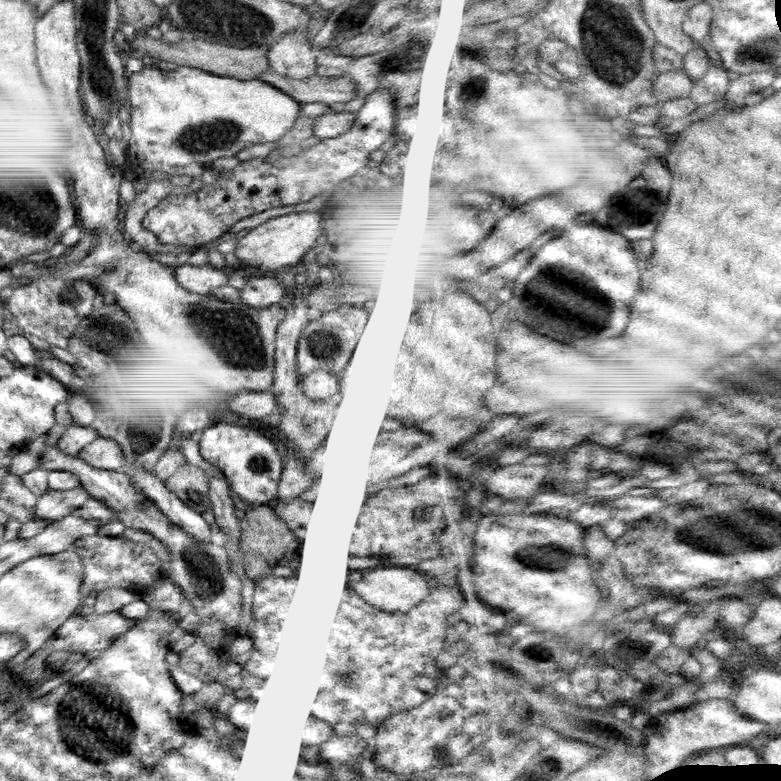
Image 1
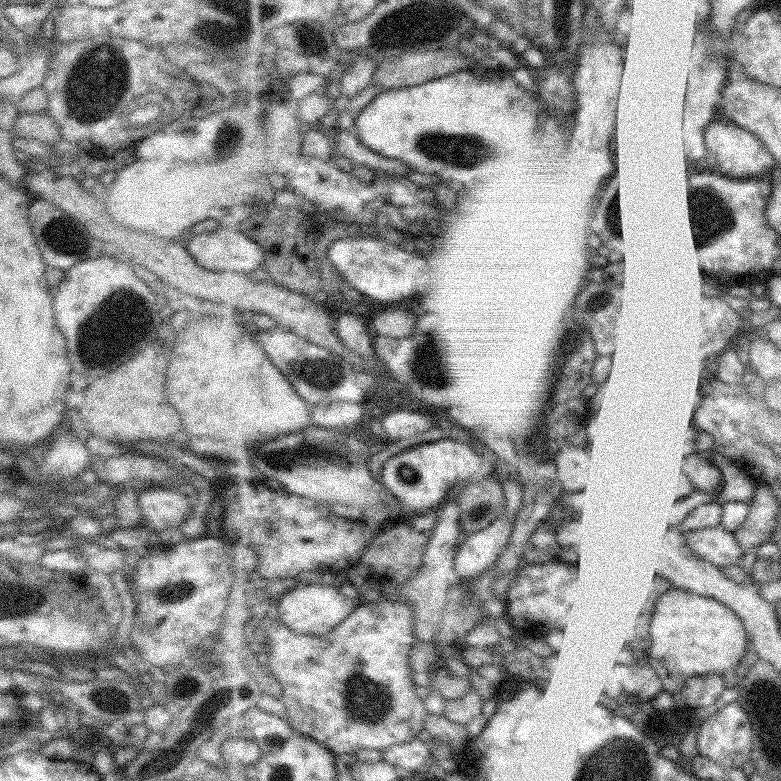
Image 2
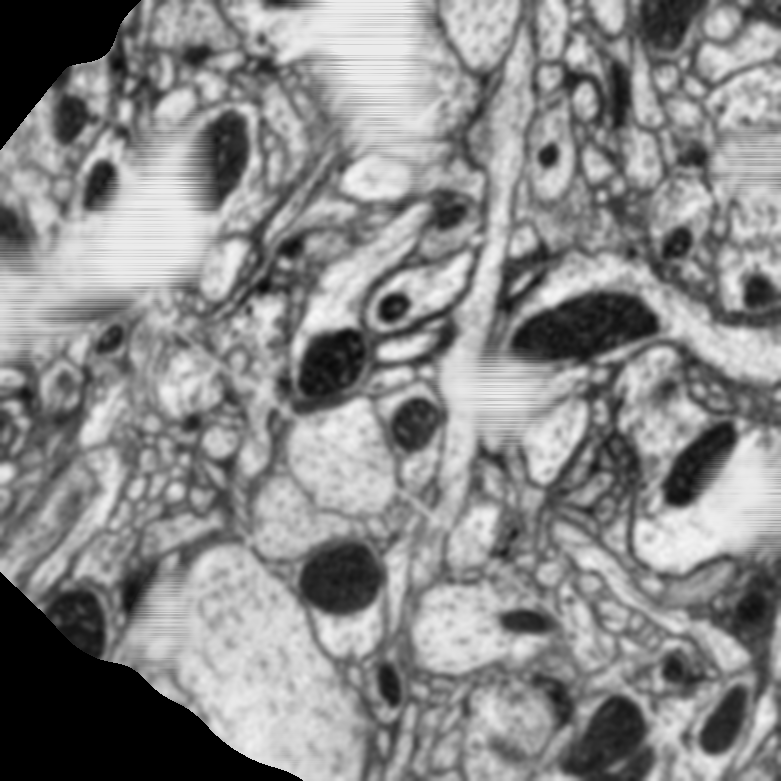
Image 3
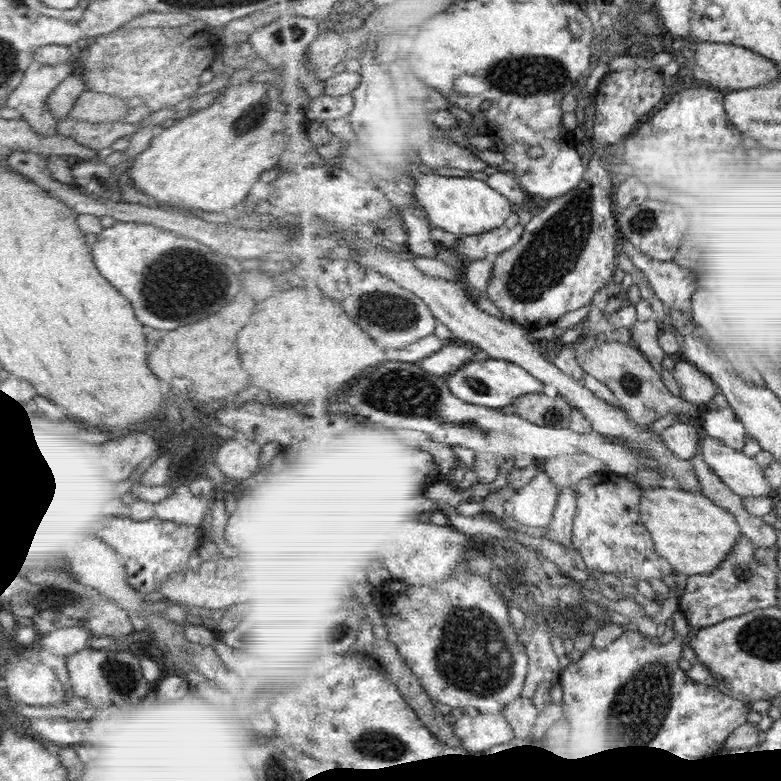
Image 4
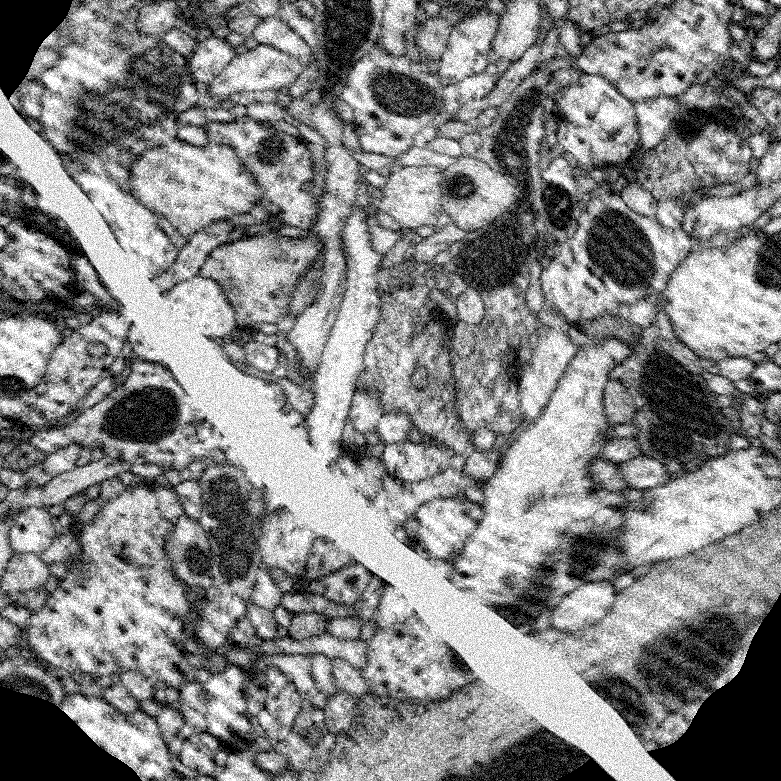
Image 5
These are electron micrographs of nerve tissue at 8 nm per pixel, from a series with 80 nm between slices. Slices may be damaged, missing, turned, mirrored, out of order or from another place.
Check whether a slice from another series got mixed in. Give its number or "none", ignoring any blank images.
5

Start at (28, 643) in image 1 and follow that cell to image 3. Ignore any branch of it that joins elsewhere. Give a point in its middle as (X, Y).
(483, 12)

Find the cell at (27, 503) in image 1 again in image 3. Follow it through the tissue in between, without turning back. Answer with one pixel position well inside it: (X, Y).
(620, 47)

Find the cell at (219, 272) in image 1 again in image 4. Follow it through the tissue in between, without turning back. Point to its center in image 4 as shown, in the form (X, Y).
(474, 248)

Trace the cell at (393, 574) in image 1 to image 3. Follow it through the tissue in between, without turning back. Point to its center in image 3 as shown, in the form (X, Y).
(222, 264)

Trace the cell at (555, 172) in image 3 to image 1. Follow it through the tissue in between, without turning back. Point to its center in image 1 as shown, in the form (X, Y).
(103, 453)

